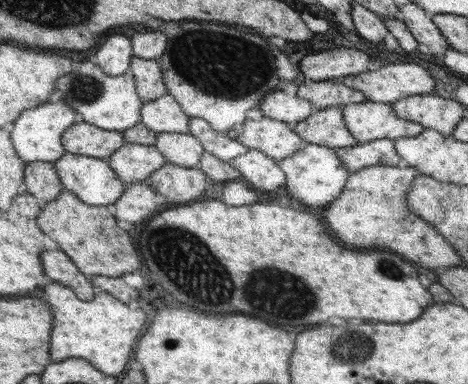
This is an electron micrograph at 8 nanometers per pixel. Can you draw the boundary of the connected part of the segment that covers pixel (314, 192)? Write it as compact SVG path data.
M308 143L299 152L292 156L279 160L280 168L284 170L285 195L291 197L291 201L301 201L309 207L321 207L329 205L344 191L350 171L345 167L340 157L337 157L336 150L323 145Z

